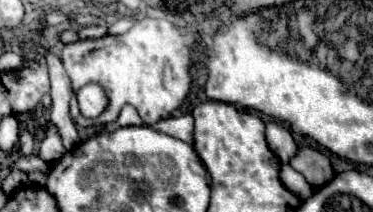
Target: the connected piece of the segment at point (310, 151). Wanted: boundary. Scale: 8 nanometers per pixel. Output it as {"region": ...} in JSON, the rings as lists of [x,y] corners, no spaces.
{"region":[[[313,147],[299,149],[289,159],[289,165],[295,171],[299,171],[301,175],[305,175],[305,179],[311,187],[321,187],[321,185],[329,183],[329,179],[333,179],[333,175],[335,175],[335,171],[329,163],[329,157]]]}

